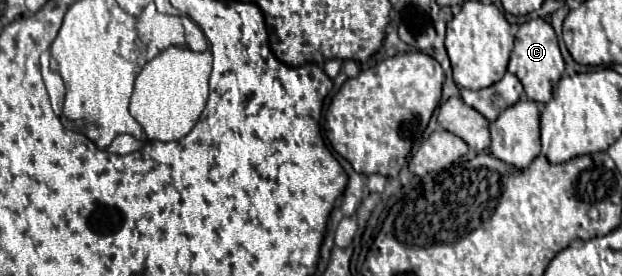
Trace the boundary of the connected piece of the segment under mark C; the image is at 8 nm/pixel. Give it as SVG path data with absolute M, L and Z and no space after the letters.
M531 19L519 25L519 31L515 35L515 49L509 59L509 73L513 73L521 81L525 95L531 101L547 103L553 97L553 87L561 79L563 71L565 71L565 61L561 57L553 27L545 19Z

